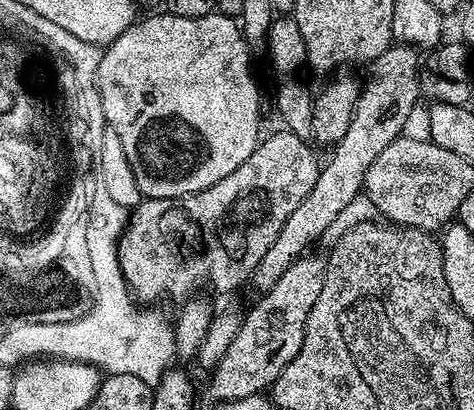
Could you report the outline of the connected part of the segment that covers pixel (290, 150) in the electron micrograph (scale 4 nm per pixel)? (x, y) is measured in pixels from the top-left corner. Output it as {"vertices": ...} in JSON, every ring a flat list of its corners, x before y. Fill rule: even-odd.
{"vertices":[[280,131,271,133,269,137,266,135,258,143,257,148,251,154,251,158,247,158,247,162,243,162,243,166,239,166,239,170,227,174,227,178,215,182,215,186,211,186,202,192,195,192,191,196,177,196,174,200,171,198,163,198,162,200,145,198,142,199,136,208,132,209,125,225,125,231,122,232,120,239,116,243,116,250,117,261,121,267,125,283,130,293,138,301,140,301,139,299,161,300,164,296,170,296,171,299,177,300,176,302,181,302,186,298,192,297,196,293,193,291,200,284,210,284,217,292,233,292,244,280,246,283,252,277,255,266,259,266,259,258,263,258,263,254,267,254,267,250,271,250,271,242,275,242,275,238,279,238,279,230,283,230,283,222,287,222,287,218,291,218,291,213,295,210,295,206,299,206,299,202,303,202,303,198,307,198,307,194,311,194,311,186,315,186,319,171,319,159,317,160,316,154,309,149,311,147,310,141,299,138,291,131]]}

